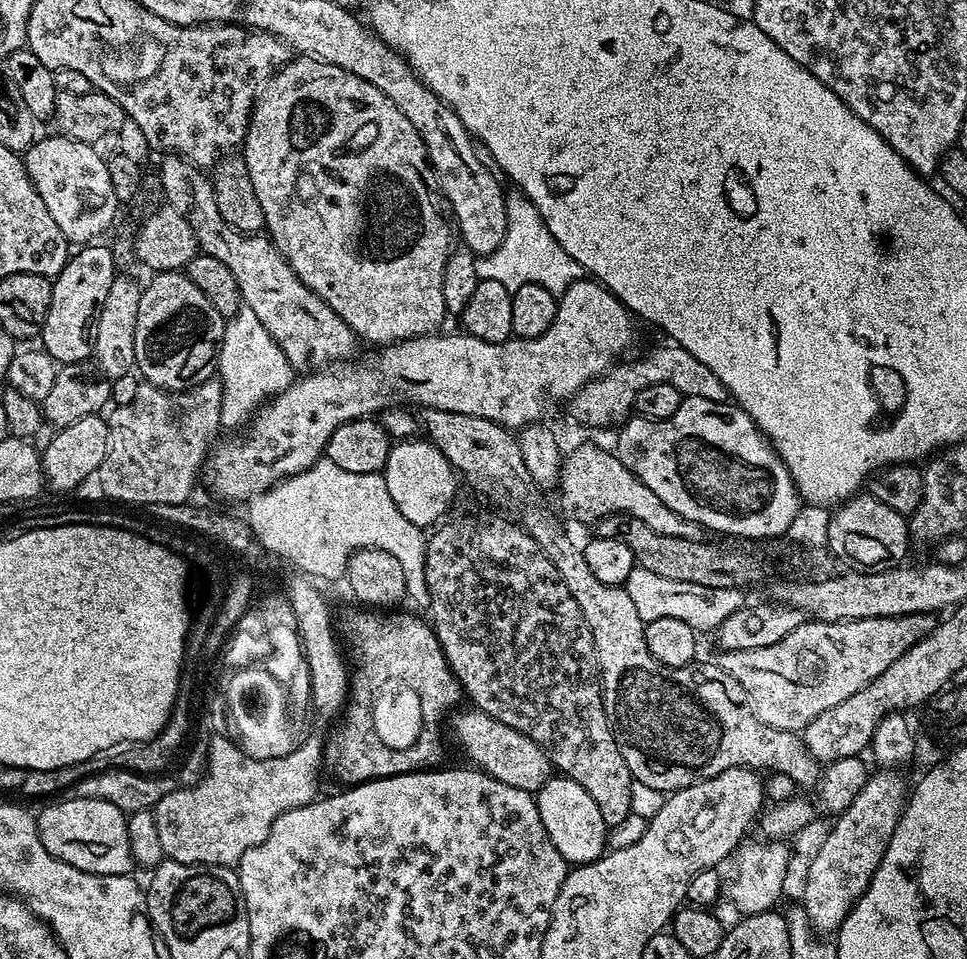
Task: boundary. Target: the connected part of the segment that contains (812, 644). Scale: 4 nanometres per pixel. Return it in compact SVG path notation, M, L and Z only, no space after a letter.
M928 614L913 616L875 616L861 620L840 620L831 624L825 620L813 619L798 626L782 642L774 642L774 646L762 646L758 650L738 650L724 652L718 663L724 671L736 679L746 690L752 708L770 726L778 730L799 733L822 710L830 710L830 706L838 706L838 702L846 702L850 694L858 694L878 674L890 666L890 662L898 662L910 646L914 646L923 637L927 636L934 627L933 617Z

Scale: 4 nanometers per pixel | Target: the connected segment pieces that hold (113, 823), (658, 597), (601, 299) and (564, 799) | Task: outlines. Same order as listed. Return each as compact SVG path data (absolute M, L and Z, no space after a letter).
M60 798L36 816L36 829L42 846L54 858L83 872L99 876L127 876L134 865L130 854L130 838L126 814L110 802L94 798Z
M639 566L633 568L630 578L622 586L630 594L634 607L638 610L638 618L642 618L645 624L654 622L658 618L682 618L686 626L696 629L700 634L711 633L726 618L730 618L730 614L739 611L746 604L745 593L739 588L707 588L694 582L674 582L674 578L661 578L659 574L653 574L650 570Z
M581 278L573 282L568 289L558 296L556 305L556 317L550 326L550 330L546 330L546 334L542 334L538 338L530 338L522 340L519 338L509 338L502 344L491 344L477 336L469 336L467 334L459 334L460 336L440 336L441 334L433 334L430 336L415 336L412 340L402 340L398 344L389 344L379 349L380 357L377 360L364 360L361 364L352 364L356 362L348 362L343 366L329 366L323 370L317 370L301 375L299 378L293 379L288 388L271 397L270 402L265 403L251 417L248 432L248 440L224 440L220 445L217 443L215 447L209 451L206 457L206 463L202 468L202 480L208 483L208 488L216 496L221 496L224 500L241 500L247 502L253 496L262 494L266 489L273 488L277 480L284 480L287 476L298 474L302 470L306 470L317 460L324 456L324 447L330 442L330 438L334 434L334 430L338 430L338 426L342 426L348 420L362 420L371 417L373 414L379 414L386 408L393 406L416 406L412 404L420 404L421 409L437 408L438 410L446 410L447 412L457 412L458 414L474 414L481 416L487 420L493 420L495 424L503 424L509 430L519 430L529 427L537 422L545 419L544 415L551 410L555 404L571 401L572 397L588 385L591 380L597 376L604 375L621 359L620 356L632 344L632 323L634 317L631 312L625 308L624 303L617 298L613 292L608 291L603 284L592 278Z
M563 774L553 775L551 780L535 793L538 814L542 818L542 826L546 826L546 834L550 834L550 842L567 860L569 865L579 866L591 864L600 859L606 851L610 825L602 818L602 810L594 803L594 798L582 790L578 782L569 780Z

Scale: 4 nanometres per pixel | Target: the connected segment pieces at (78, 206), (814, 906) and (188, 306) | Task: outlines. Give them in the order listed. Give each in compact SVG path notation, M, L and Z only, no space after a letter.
M51 135L45 140L37 138L28 145L22 156L24 166L38 194L42 194L50 218L58 222L58 230L62 230L69 245L87 246L100 238L116 216L118 201L111 186L108 161L95 152L93 145L68 136Z
M896 770L873 771L858 798L835 817L836 825L813 854L808 873L804 876L802 906L817 933L832 934L839 930L878 870L906 803L906 788L904 792L898 773Z
M183 271L161 272L151 278L148 285L143 285L138 302L138 322L134 326L135 371L156 388L185 392L217 375L217 356L226 320Z

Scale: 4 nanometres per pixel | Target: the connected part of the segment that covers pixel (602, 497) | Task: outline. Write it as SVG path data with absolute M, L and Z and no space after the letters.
M580 444L572 453L565 455L562 460L562 471L558 481L560 500L568 508L576 508L576 516L580 520L595 522L603 516L615 512L625 512L634 518L639 518L655 530L657 534L670 534L676 538L703 540L706 536L698 522L679 516L646 482L642 482L624 463L620 461L615 451L599 448L596 444Z

